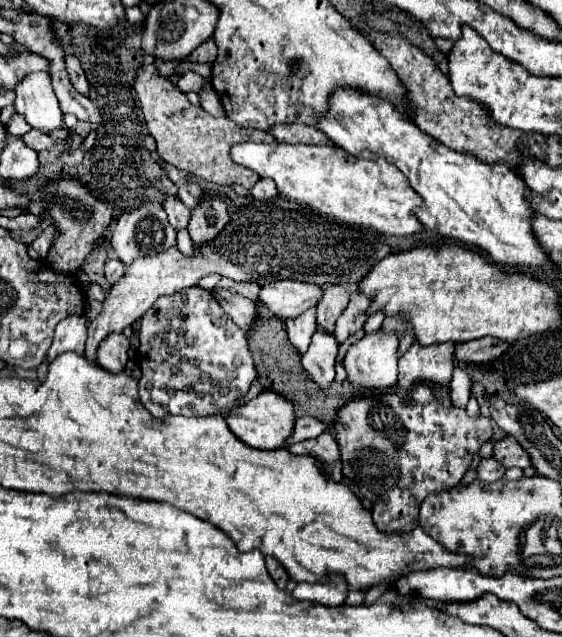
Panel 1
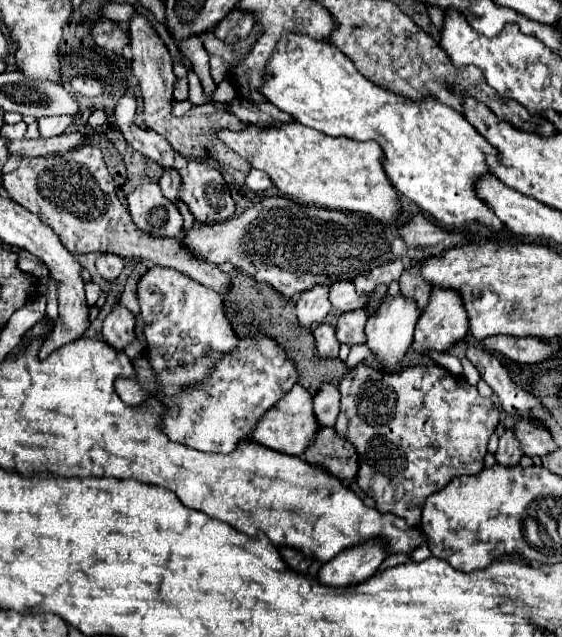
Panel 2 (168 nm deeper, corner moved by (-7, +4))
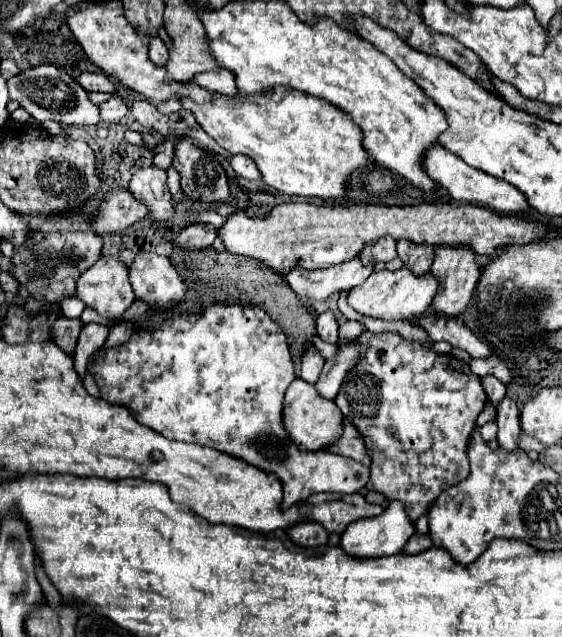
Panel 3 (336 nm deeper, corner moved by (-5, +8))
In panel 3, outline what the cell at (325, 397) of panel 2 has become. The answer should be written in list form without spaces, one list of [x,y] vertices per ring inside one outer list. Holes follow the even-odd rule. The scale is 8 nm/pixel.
[[[349,341],[343,349],[337,351],[337,355],[331,361],[325,361],[321,377],[315,383],[319,395],[323,395],[325,399],[335,399],[347,371],[355,365],[355,361],[357,361],[357,347],[353,341]]]

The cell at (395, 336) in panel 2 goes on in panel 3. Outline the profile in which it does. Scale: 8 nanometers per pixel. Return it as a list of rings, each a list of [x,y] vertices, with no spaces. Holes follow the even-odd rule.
[[[401,267],[399,271],[393,271],[393,273],[383,269],[383,271],[371,273],[365,283],[347,291],[347,303],[365,317],[411,323],[429,311],[435,291],[437,291],[437,281],[429,273],[423,277],[417,277],[417,275],[411,275],[407,267]]]

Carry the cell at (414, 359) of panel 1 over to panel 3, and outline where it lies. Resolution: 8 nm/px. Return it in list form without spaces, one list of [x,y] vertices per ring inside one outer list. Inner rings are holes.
[[[437,247],[435,261],[431,265],[431,275],[439,281],[439,289],[431,303],[435,317],[459,317],[475,291],[475,283],[479,279],[479,263],[475,261],[475,253],[469,247]]]

